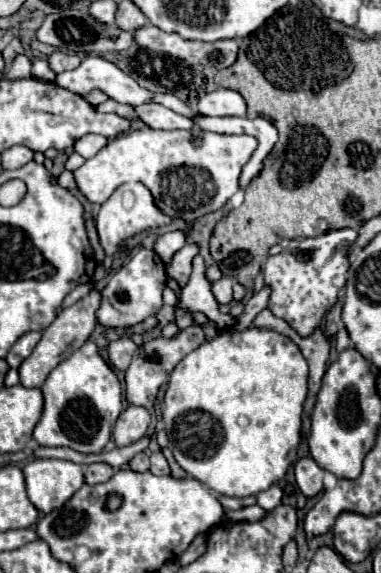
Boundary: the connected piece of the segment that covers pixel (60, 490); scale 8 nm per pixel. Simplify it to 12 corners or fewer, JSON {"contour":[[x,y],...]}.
{"contour":[[32,459],[24,477],[42,513],[60,509],[84,485],[82,467]]}

